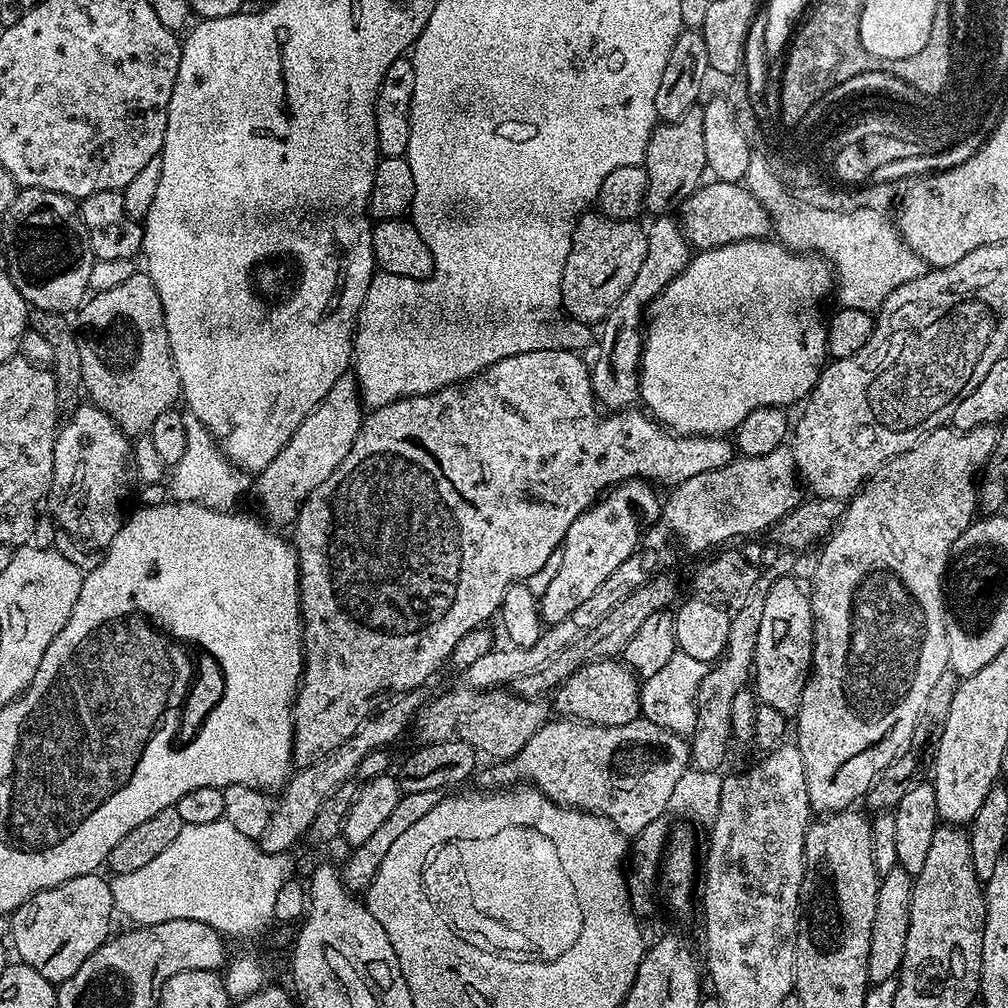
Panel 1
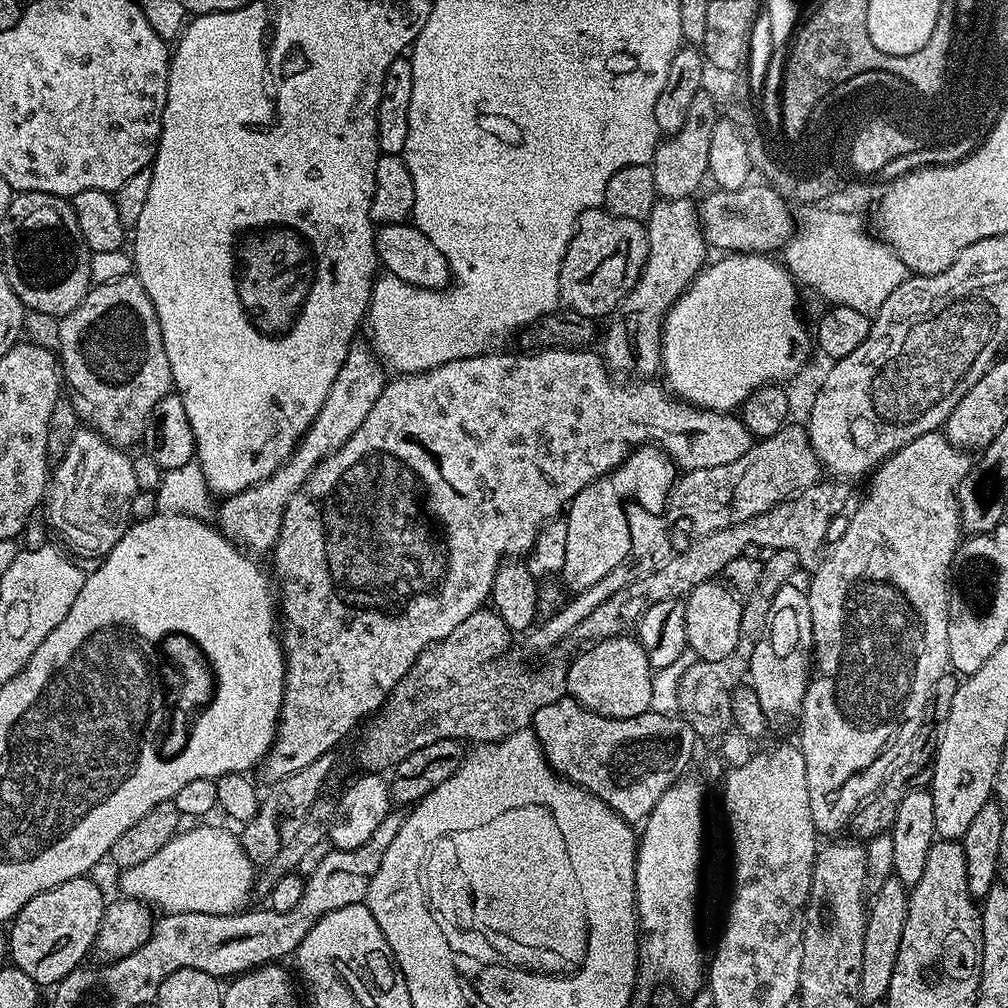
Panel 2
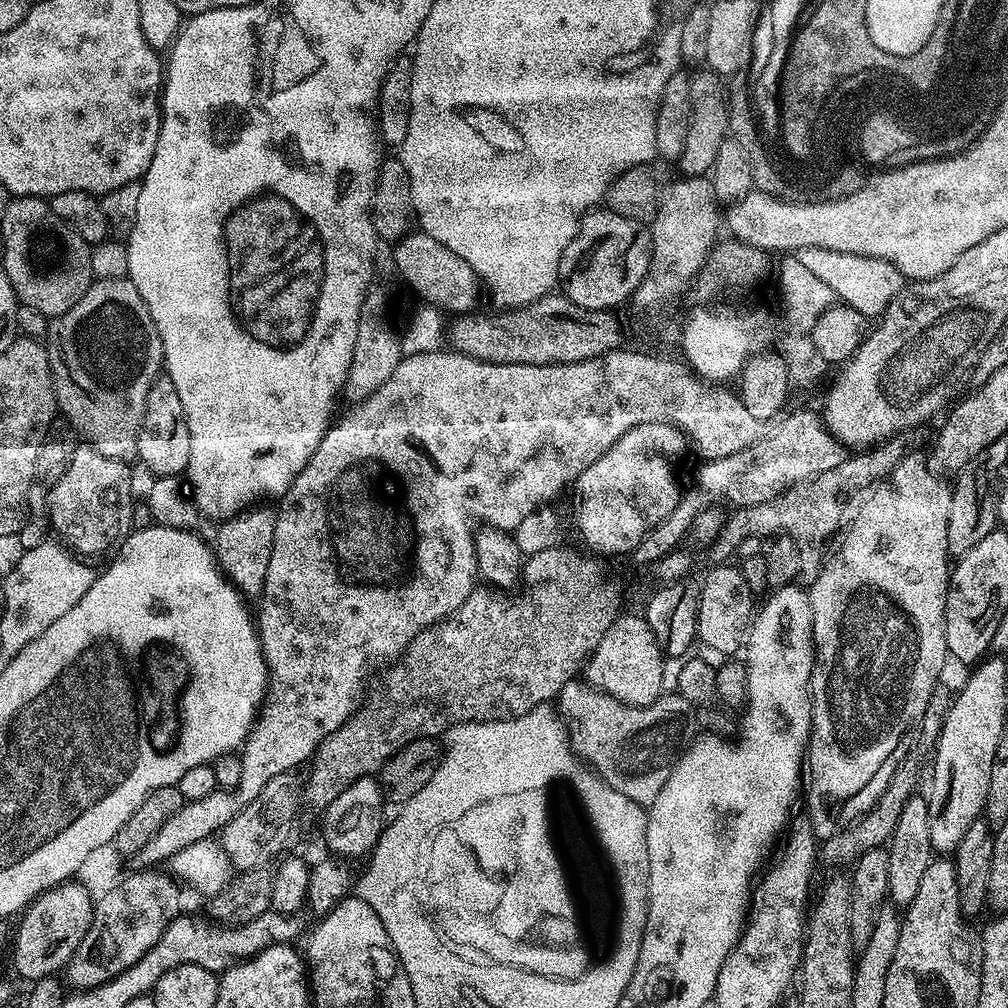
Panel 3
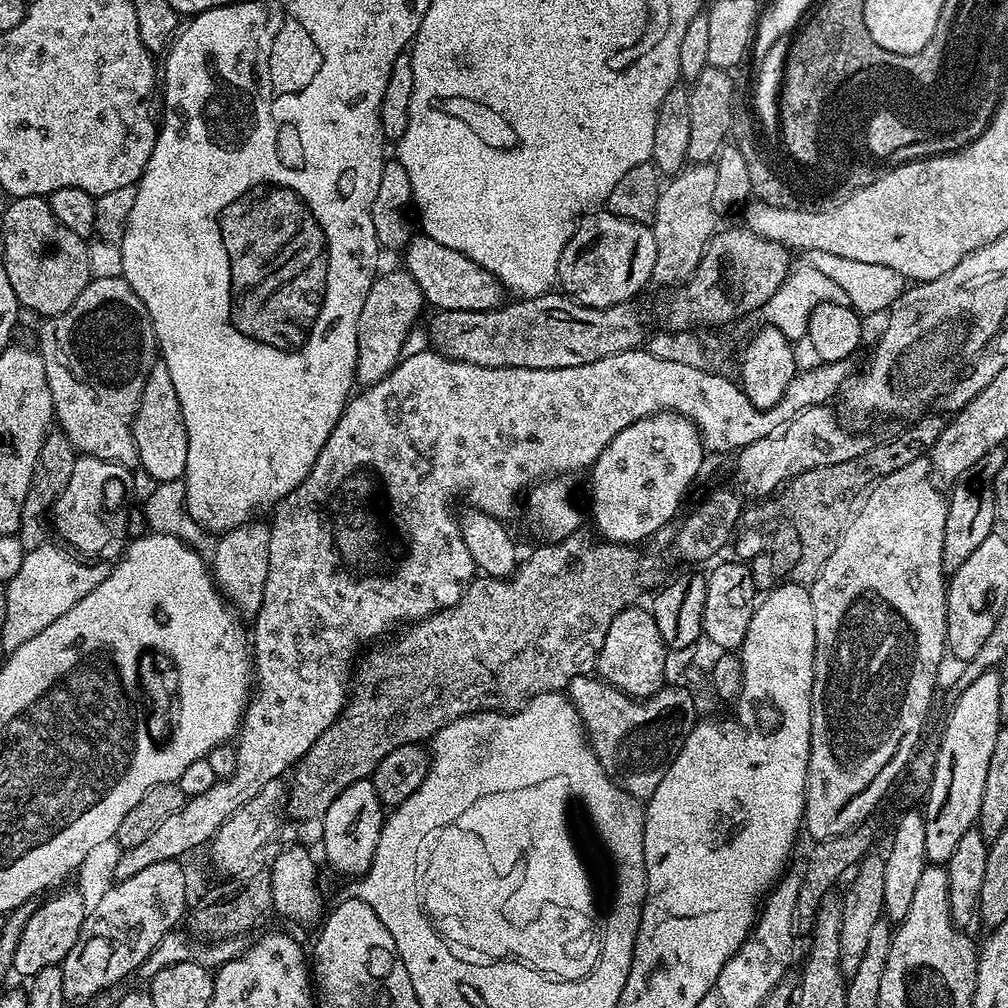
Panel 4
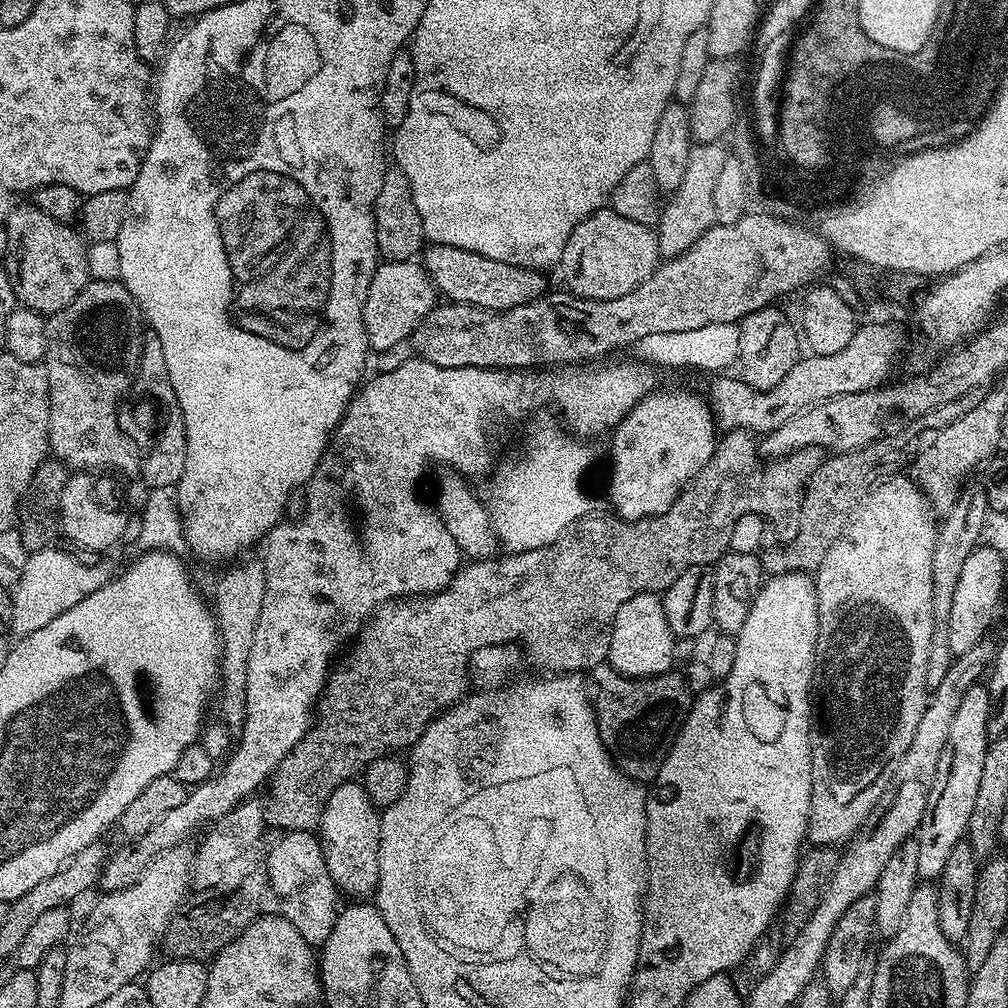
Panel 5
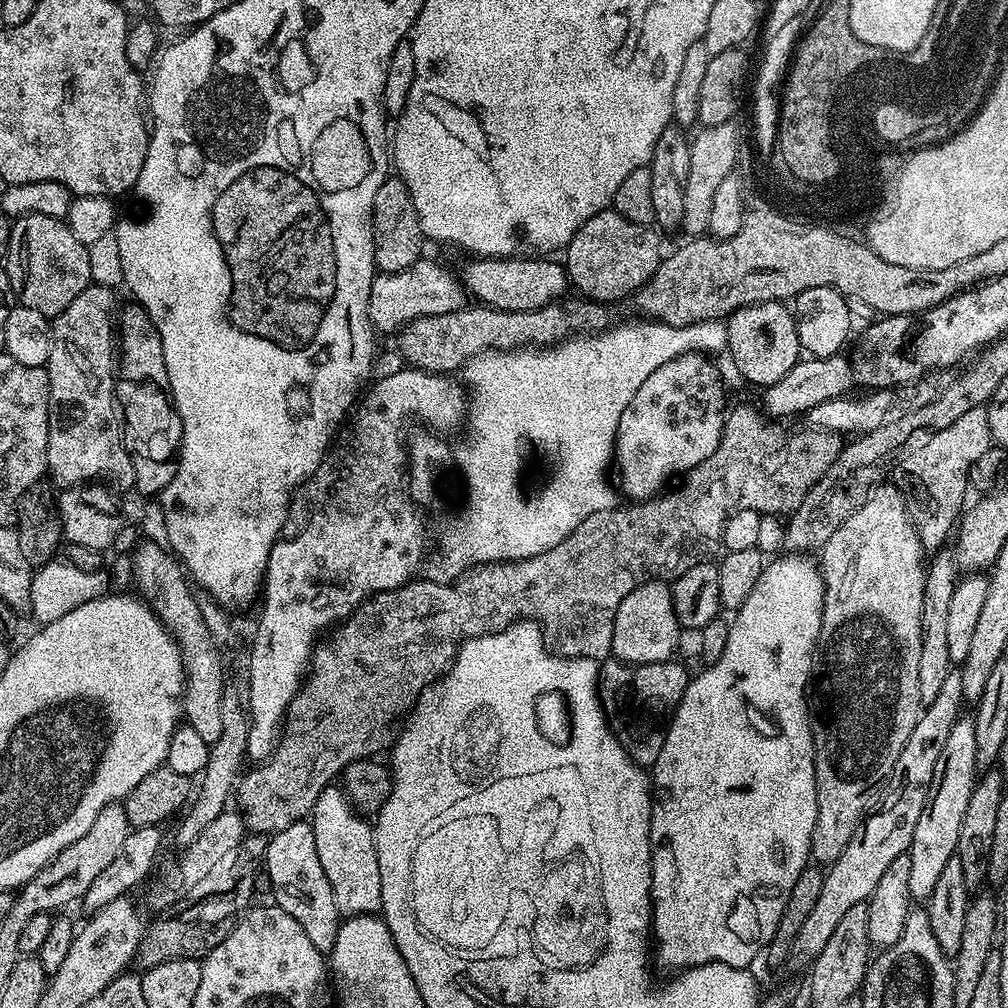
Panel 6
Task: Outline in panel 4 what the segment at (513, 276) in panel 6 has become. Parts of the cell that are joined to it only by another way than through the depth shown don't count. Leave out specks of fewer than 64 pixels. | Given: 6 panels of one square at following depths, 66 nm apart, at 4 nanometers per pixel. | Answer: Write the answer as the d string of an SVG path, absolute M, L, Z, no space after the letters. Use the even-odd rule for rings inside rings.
M423 234L413 235L408 245L402 249L404 256L403 271L418 282L425 301L433 304L433 309L441 312L491 312L501 307L506 300L506 292L496 277L491 276L478 262L466 258L466 254L458 254L458 250L450 250L450 246L442 246L442 242L434 242L434 238Z

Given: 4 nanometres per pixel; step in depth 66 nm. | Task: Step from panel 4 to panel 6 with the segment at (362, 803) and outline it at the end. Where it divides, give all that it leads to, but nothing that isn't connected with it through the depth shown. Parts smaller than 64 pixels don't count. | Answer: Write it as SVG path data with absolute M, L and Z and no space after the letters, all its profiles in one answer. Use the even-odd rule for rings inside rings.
M333 782L318 794L318 802L310 813L310 823L314 830L314 842L318 845L318 862L322 862L322 870L326 870L326 878L330 881L330 890L334 890L334 902L338 906L341 917L375 916L382 906L382 874L378 874L378 850L374 846L373 825L353 808L343 787Z

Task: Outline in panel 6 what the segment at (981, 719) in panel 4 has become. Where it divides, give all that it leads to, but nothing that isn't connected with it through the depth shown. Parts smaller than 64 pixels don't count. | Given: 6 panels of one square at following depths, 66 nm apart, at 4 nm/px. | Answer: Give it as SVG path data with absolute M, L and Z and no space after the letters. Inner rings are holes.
M961 718L954 722L950 738L946 738L946 746L942 746L942 755L938 758L938 766L934 766L934 778L930 782L922 818L918 818L918 827L906 853L910 858L910 894L913 901L928 901L930 894L934 894L934 885L942 875L946 862L955 856L958 830L962 830L962 814L966 814L966 806L970 803L970 794L977 779L974 722L972 718Z

